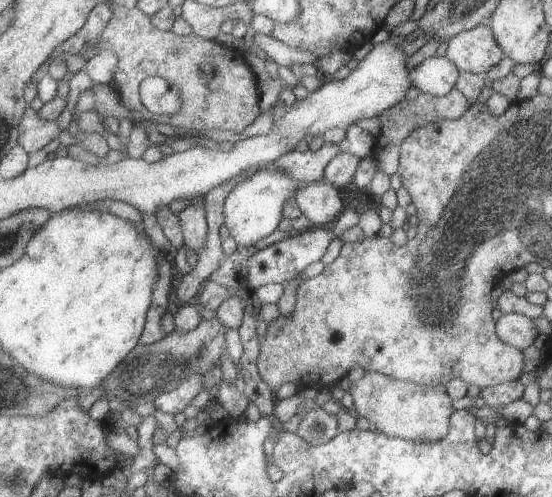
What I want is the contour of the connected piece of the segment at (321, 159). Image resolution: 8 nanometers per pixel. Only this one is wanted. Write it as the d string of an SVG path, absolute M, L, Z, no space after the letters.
M324 143L317 151L309 149L302 153L292 150L286 156L280 156L276 162L268 164L268 168L282 168L282 172L290 172L290 176L294 176L294 180L298 180L301 185L325 181L328 164L340 156L345 147L345 144Z

